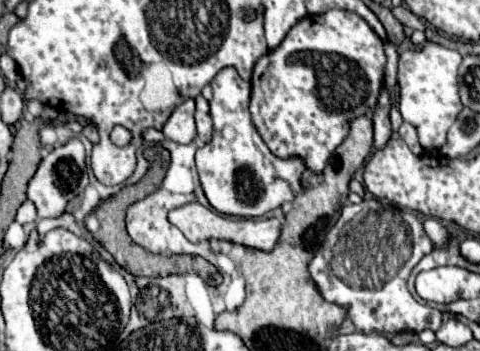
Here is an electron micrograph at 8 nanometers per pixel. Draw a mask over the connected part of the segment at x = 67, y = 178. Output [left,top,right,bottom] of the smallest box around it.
[27,137,89,217]

